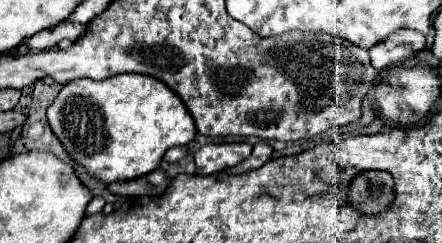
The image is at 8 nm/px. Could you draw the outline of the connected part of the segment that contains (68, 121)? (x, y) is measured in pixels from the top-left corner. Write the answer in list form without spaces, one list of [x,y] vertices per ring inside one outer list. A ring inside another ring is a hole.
[[[117,74],[105,80],[79,78],[67,82],[47,110],[47,120],[55,136],[63,142],[73,162],[87,168],[89,174],[103,182],[125,182],[145,176],[159,168],[163,154],[173,146],[189,144],[195,134],[195,122],[183,100],[157,78],[145,74]]]

